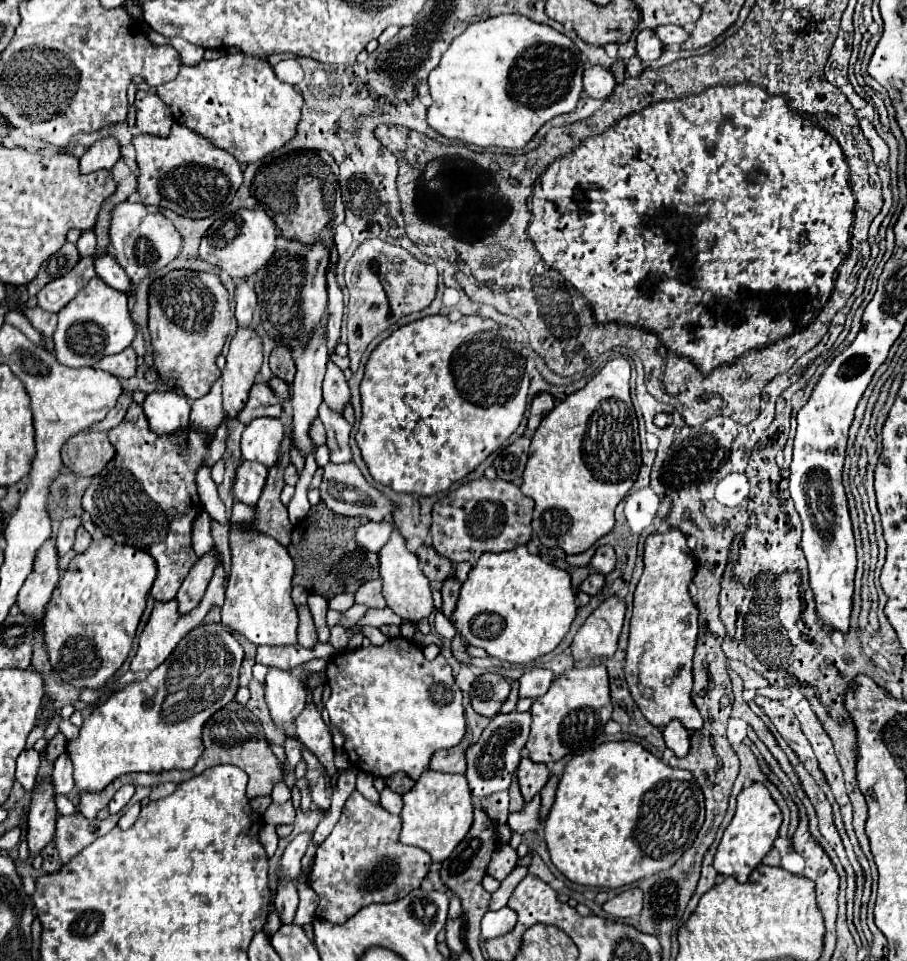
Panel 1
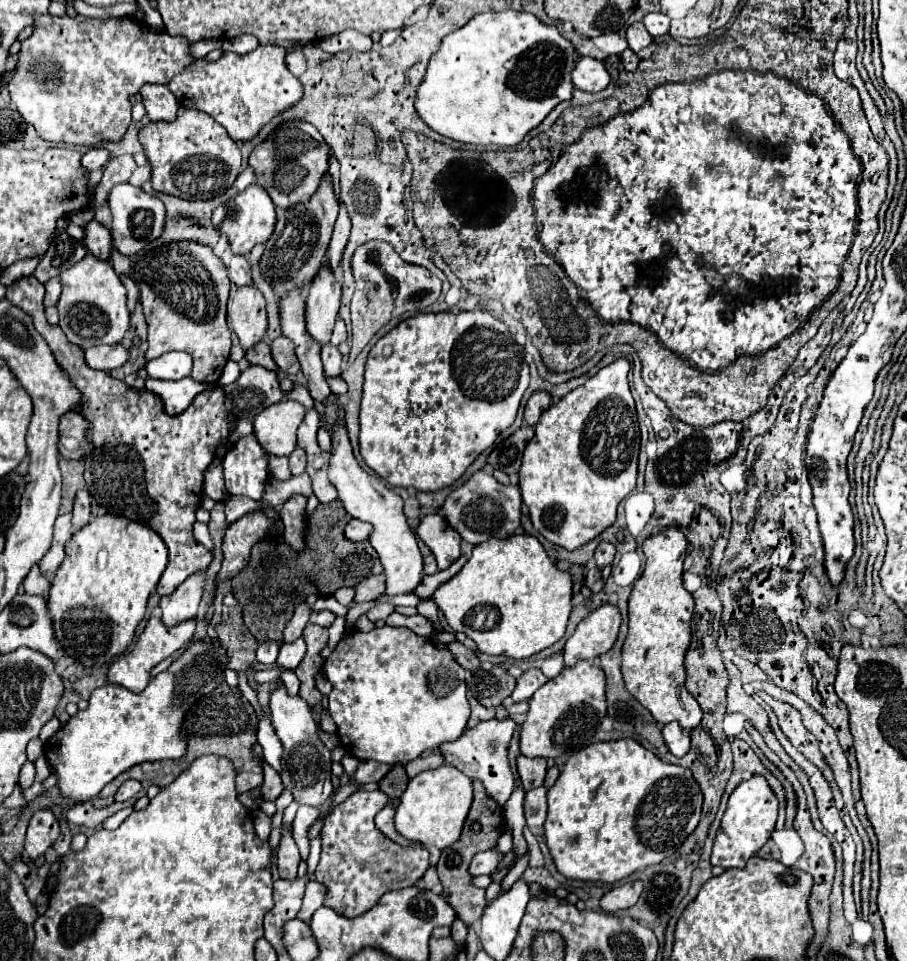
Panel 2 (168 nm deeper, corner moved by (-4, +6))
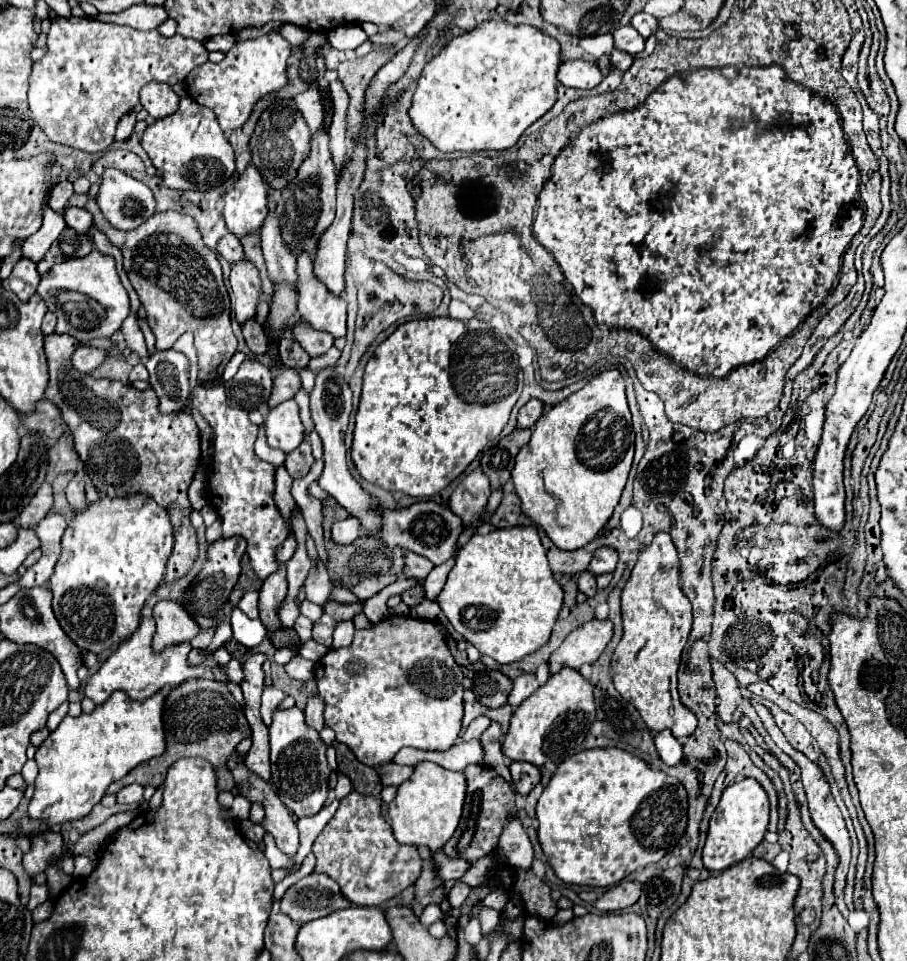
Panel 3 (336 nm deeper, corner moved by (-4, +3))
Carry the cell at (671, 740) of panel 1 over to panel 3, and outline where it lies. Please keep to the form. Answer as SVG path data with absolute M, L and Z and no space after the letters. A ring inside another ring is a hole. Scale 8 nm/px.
M663 730L655 736L655 746L661 756L661 760L669 766L675 766L683 758L683 746L681 742L671 734L671 730Z

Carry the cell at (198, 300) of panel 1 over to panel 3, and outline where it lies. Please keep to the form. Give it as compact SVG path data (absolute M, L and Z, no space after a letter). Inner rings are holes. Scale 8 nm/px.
M89 198L85 210L93 214L93 224L107 234L111 244L115 244L123 252L123 268L135 292L139 294L141 304L147 310L147 324L155 334L155 348L169 350L181 334L193 332L195 348L199 356L199 382L219 380L227 362L237 352L237 338L233 336L233 330L231 330L231 308L229 308L229 296L223 284L221 264L217 260L217 254L203 244L203 238L195 220L179 212L161 212L151 216L151 220L147 220L147 224L143 224L143 228L137 228L135 232L119 232L111 228L111 224L107 224L103 212L99 210L93 198Z

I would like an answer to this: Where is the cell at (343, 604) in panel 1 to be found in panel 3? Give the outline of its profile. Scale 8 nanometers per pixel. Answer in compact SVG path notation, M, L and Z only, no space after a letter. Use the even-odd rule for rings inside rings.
M313 562L303 588L305 588L307 600L311 600L313 604L325 604L327 602L333 588L329 582L327 570L323 568L323 562Z

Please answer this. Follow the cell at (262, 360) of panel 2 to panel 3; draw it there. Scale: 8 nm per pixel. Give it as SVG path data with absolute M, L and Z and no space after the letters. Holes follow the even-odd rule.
M249 320L243 326L243 336L245 336L245 342L253 354L261 356L267 352L267 336L265 336L265 330L259 326L257 320Z

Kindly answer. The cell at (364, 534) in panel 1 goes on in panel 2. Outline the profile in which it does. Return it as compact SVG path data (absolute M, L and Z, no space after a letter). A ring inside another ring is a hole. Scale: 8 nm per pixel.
M351 519L345 525L345 535L349 541L365 541L369 537L369 531L371 531L371 525L367 525L359 519Z

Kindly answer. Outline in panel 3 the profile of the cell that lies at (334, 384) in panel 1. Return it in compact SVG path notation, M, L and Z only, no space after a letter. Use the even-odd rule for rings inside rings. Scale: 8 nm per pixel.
M299 322L293 330L293 338L303 346L303 350L311 356L323 356L329 352L329 348L333 346L333 338L327 336L327 332L317 332L313 330L307 322Z

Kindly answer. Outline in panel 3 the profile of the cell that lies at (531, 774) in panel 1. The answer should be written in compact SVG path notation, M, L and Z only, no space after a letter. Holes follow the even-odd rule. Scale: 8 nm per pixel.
M513 762L511 776L513 776L513 788L521 796L527 796L541 782L539 768L535 764L529 764L529 762Z

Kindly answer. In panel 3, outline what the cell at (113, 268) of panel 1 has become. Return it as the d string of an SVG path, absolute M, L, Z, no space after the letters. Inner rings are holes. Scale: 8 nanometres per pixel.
M67 208L65 222L77 234L89 234L89 230L93 226L93 216L87 210L83 210L83 208Z

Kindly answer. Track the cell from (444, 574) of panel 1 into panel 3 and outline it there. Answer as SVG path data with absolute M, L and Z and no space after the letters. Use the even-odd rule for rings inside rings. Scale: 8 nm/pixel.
M407 552L407 564L405 564L405 576L409 578L417 578L417 580L425 580L427 574L433 570L431 560L427 560L425 556L419 556L415 552Z

